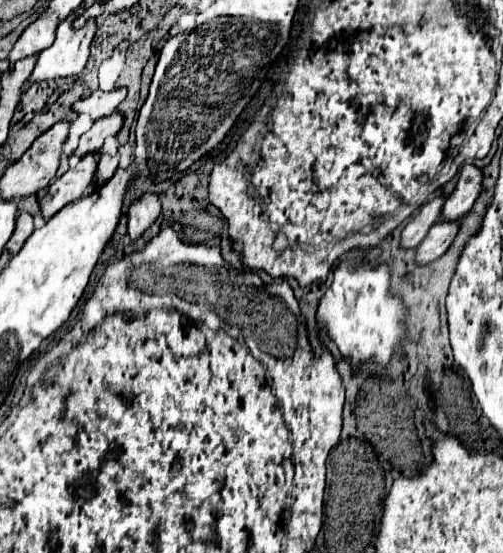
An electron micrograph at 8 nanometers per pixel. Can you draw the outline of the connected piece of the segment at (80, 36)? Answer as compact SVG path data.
M69 16L59 24L55 42L43 52L39 52L35 70L25 82L25 88L29 88L35 82L77 76L83 72L89 58L89 44L93 40L97 26L95 20L91 20L91 24L79 30L73 30L71 24L73 24L73 16Z

